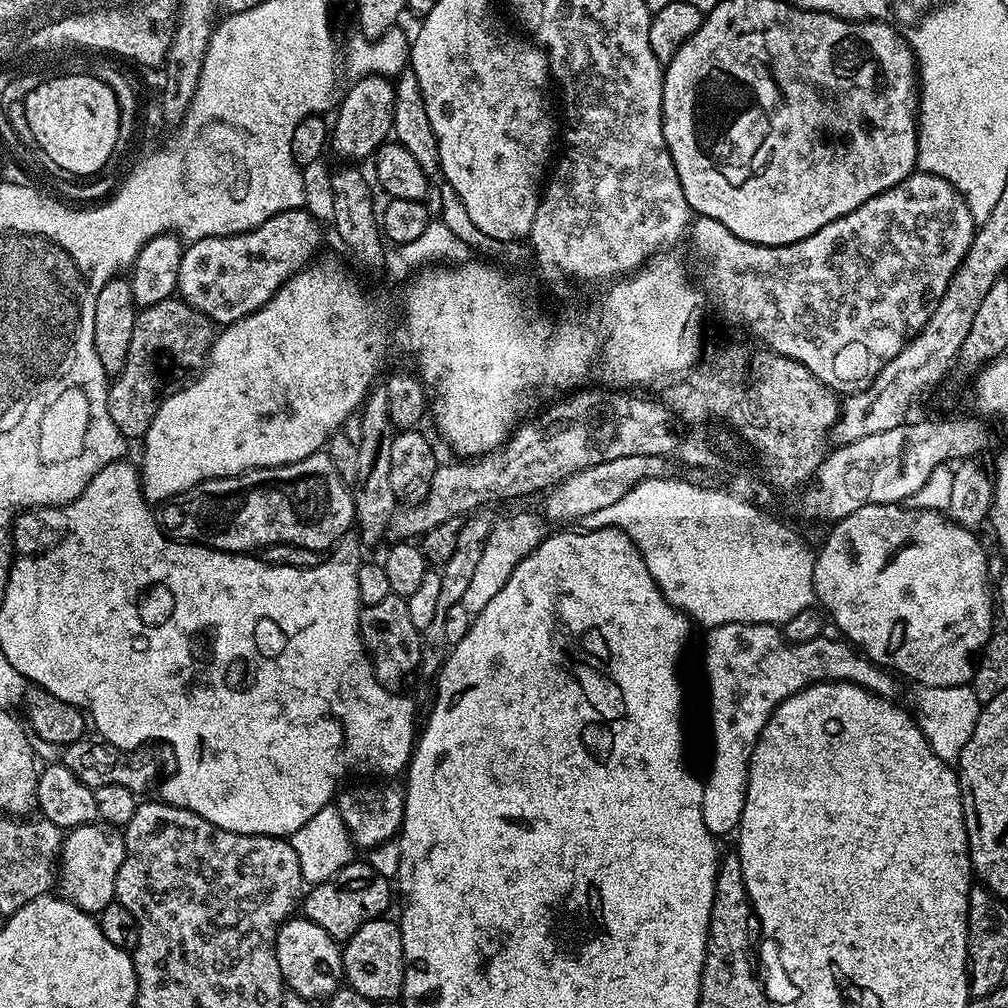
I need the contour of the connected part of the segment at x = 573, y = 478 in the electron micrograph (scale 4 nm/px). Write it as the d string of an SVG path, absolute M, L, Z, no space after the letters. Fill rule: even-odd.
M636 454L583 468L548 490L544 498L543 515L553 523L587 519L595 510L614 505L642 481L667 479L673 473L669 463L671 461L664 456Z

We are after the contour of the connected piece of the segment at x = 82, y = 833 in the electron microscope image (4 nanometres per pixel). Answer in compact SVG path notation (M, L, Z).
M93 822L71 829L65 835L58 857L58 888L61 888L63 899L83 912L100 913L107 904L116 900L118 870L122 870L125 854L123 831L115 824Z

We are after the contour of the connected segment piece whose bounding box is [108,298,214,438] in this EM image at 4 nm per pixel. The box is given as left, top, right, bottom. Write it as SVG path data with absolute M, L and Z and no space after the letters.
M169 298L137 311L134 338L130 338L130 354L126 358L126 366L111 381L108 389L110 418L114 418L114 426L118 426L125 438L143 438L148 432L165 391L164 371L176 364L177 385L187 385L207 366L213 339L212 321L182 299Z

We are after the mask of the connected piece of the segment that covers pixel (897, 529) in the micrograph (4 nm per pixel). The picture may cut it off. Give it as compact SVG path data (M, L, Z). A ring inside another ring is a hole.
M897 504L868 505L854 510L848 517L842 517L831 525L832 533L824 540L824 545L816 552L816 565L814 566L814 586L819 607L840 627L839 635L845 641L858 646L873 664L887 668L901 677L909 676L917 680L917 685L925 688L934 686L958 686L968 684L972 679L974 661L978 654L985 651L986 645L993 639L992 614L994 618L994 592L988 589L988 556L980 545L977 534L971 527L958 525L949 519L943 511L931 512L928 508L906 508Z

